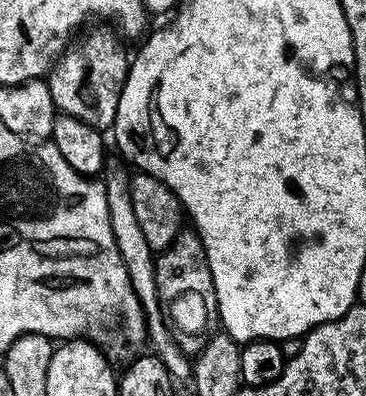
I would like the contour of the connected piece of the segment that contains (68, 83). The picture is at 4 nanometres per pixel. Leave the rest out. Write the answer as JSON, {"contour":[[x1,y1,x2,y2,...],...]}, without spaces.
{"contour":[[111,28,108,29,92,29,81,41,73,40,68,48,55,58,52,71,46,78,53,102,63,116,82,119,82,123,101,131,111,130,114,119,118,115,118,99,128,78,130,64,130,53,124,50,125,42]]}

